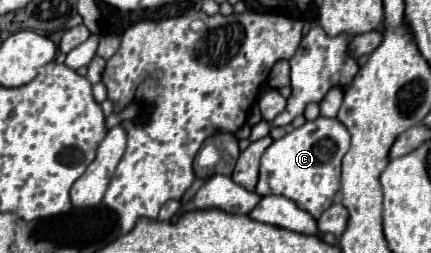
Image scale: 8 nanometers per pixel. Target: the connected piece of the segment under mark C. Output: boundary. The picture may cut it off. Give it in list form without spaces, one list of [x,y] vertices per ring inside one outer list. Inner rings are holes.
[[[319,116],[315,122],[305,122],[301,128],[285,134],[267,148],[259,168],[259,184],[255,192],[261,196],[279,194],[293,200],[299,208],[319,218],[331,204],[339,190],[341,160],[349,150],[349,132],[337,118]]]

